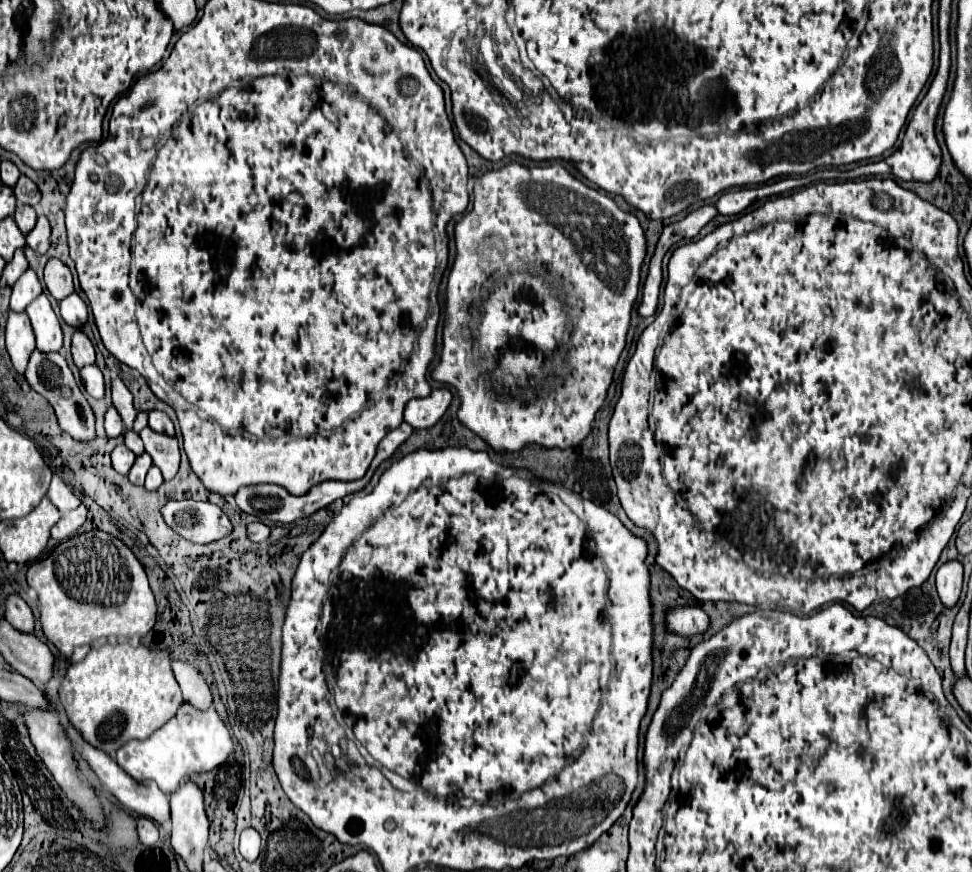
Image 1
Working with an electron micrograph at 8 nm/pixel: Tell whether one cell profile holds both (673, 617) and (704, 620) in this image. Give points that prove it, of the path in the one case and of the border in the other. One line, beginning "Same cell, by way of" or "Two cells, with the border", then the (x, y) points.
Same cell, by way of (695, 612)

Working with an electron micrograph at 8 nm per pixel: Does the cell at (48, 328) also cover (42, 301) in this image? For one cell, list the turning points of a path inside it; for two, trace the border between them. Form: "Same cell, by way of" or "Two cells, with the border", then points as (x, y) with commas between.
Same cell, by way of (49, 326)

